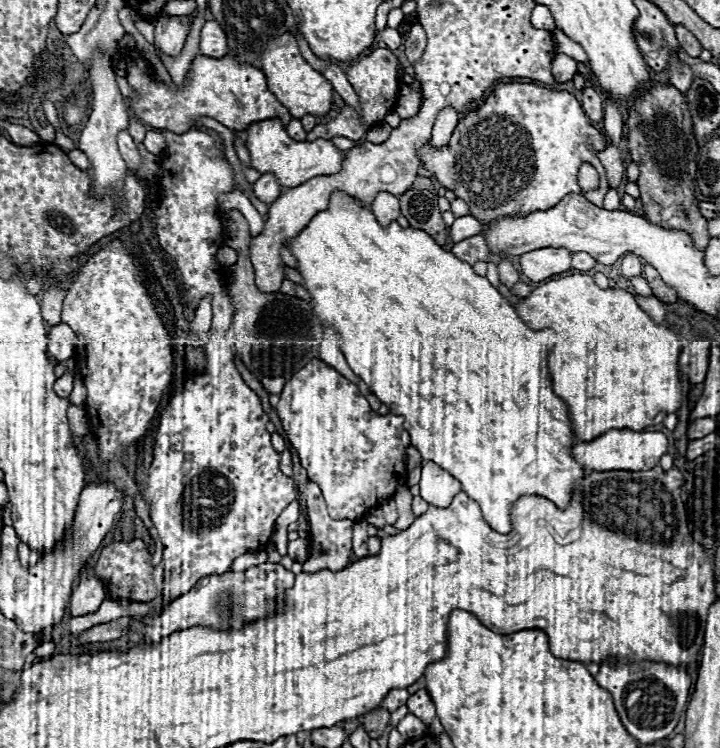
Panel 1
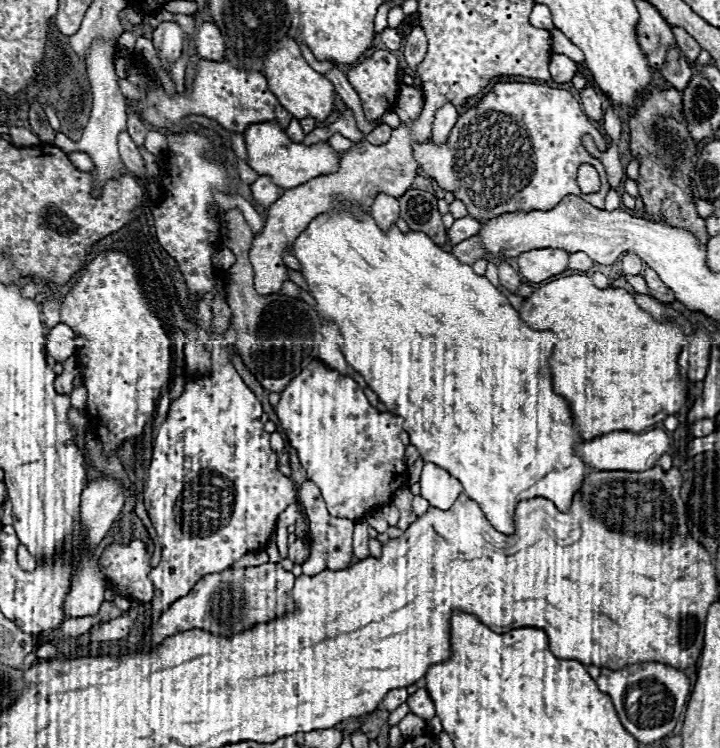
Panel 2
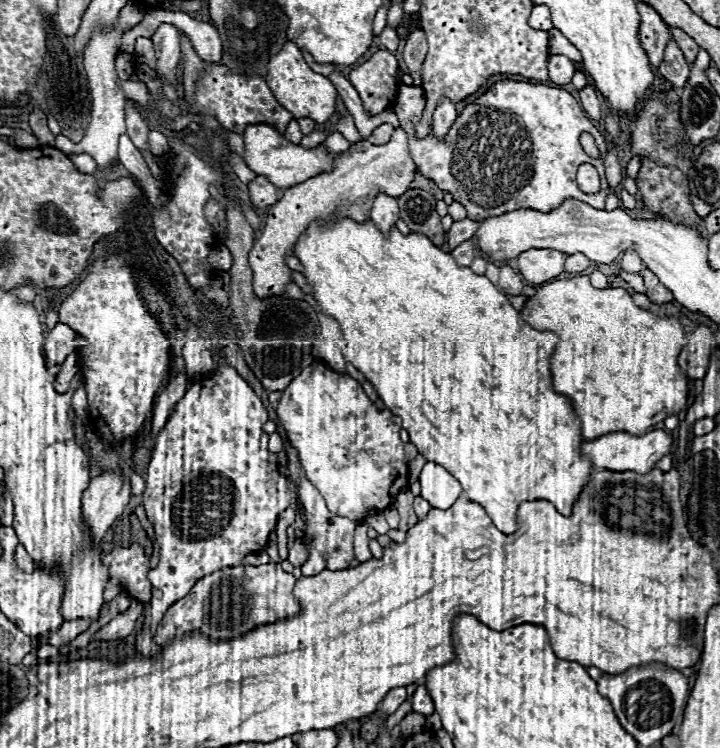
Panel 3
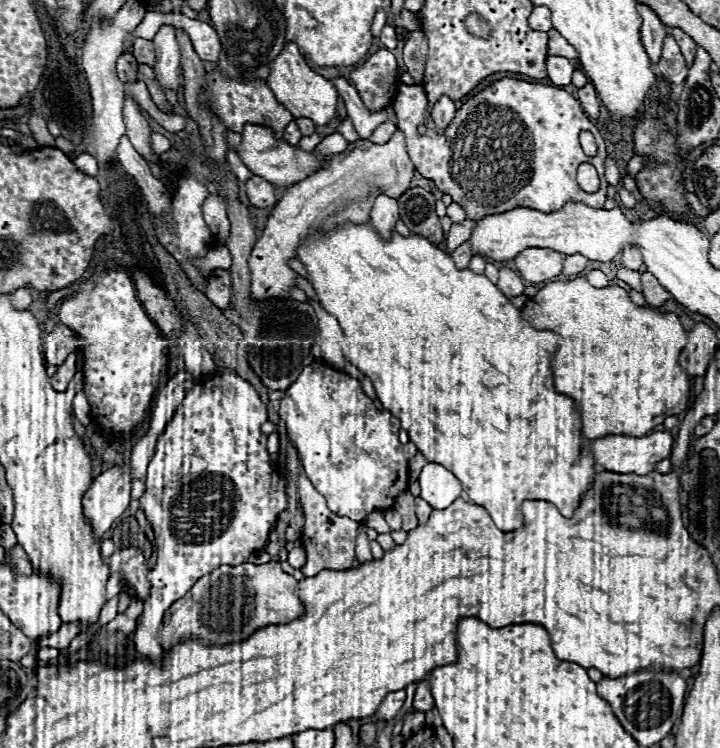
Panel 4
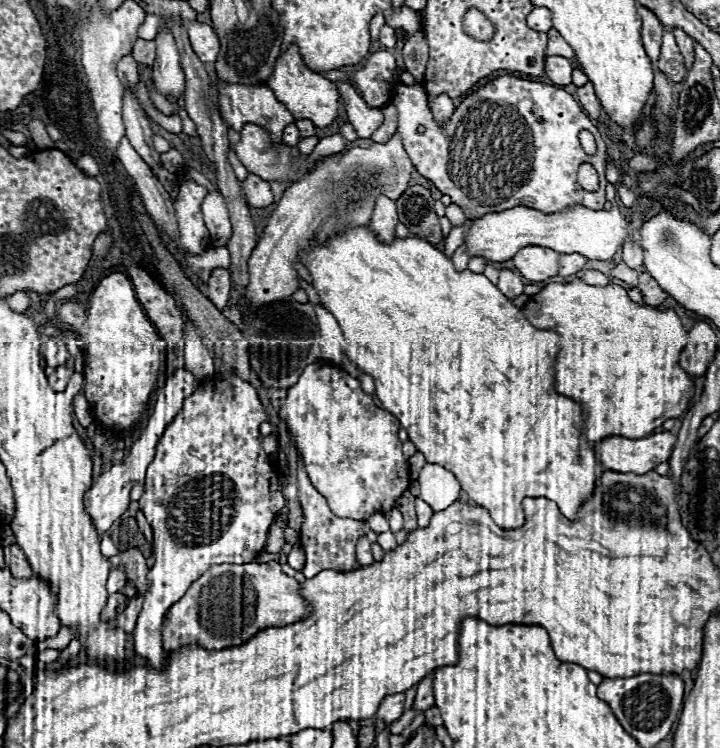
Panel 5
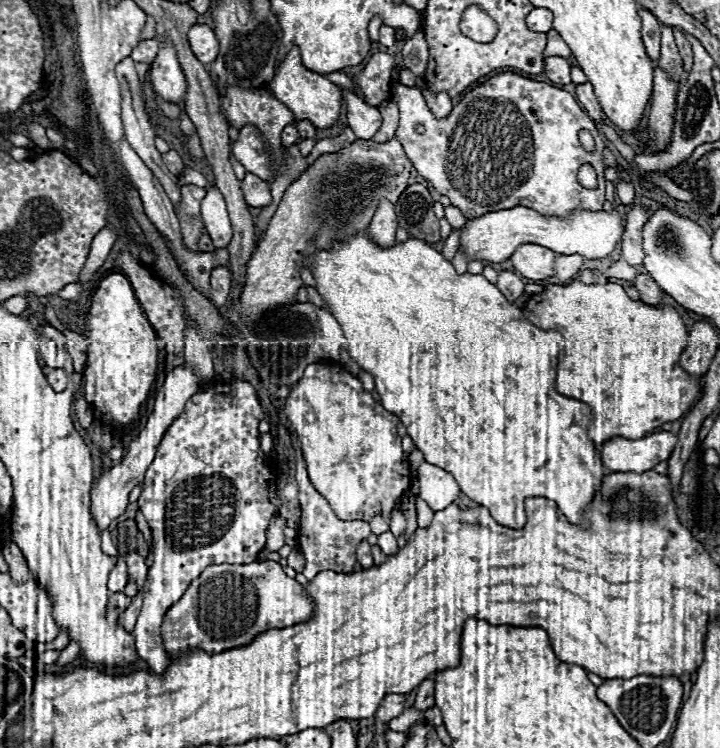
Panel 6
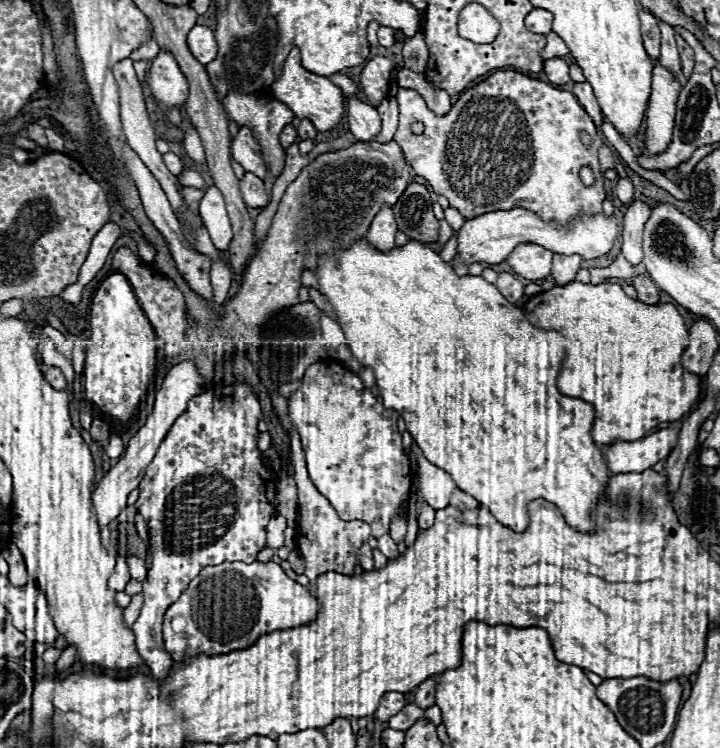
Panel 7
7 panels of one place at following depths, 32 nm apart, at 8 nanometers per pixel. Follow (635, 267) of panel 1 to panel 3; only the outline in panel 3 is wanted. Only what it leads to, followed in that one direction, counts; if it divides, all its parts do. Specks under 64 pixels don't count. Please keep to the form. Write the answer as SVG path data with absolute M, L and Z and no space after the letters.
M626 250L622 256L622 268L626 272L642 272L642 260L636 250Z

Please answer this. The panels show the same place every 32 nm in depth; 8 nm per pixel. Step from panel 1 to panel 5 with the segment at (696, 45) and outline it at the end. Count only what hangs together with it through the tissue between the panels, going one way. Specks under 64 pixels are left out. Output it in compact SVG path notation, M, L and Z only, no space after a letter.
M674 28L672 32L674 32L674 36L676 36L676 42L678 42L680 54L684 56L686 70L690 70L690 68L692 68L692 62L694 62L694 46L692 46L692 40L690 40L690 36L686 36L680 28Z

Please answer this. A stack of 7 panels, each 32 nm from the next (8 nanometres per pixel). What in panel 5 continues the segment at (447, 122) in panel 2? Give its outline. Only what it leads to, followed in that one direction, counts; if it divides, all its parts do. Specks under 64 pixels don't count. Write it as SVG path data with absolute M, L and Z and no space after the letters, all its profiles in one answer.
M440 94L436 98L428 96L428 106L430 106L430 110L432 110L432 114L434 114L434 118L438 122L448 120L452 116L452 112L454 112L454 102L452 102L452 98L448 94Z

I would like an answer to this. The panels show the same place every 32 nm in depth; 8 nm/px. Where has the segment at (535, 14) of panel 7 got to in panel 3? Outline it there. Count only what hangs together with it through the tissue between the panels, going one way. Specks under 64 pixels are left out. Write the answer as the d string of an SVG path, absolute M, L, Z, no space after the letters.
M534 6L528 22L536 30L550 30L552 22L550 22L550 10L548 10L548 6Z

